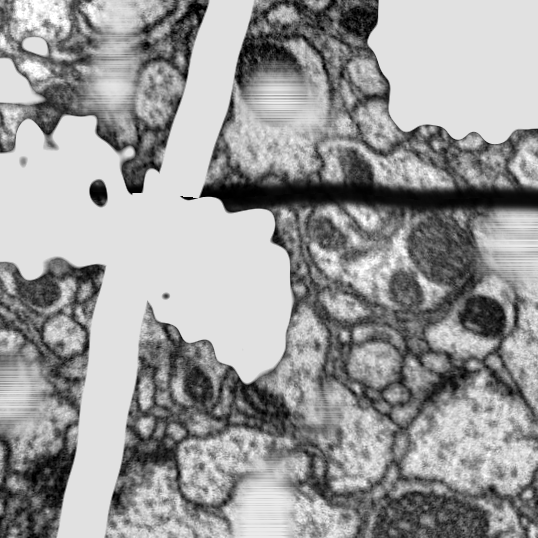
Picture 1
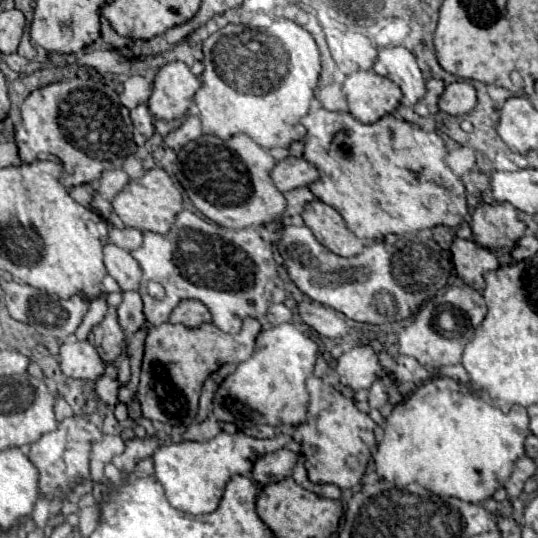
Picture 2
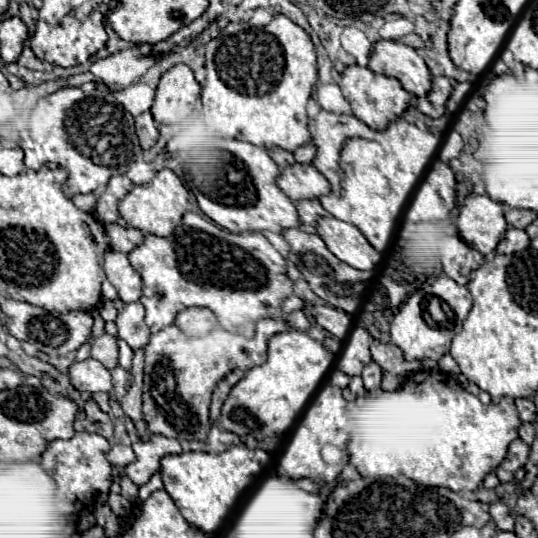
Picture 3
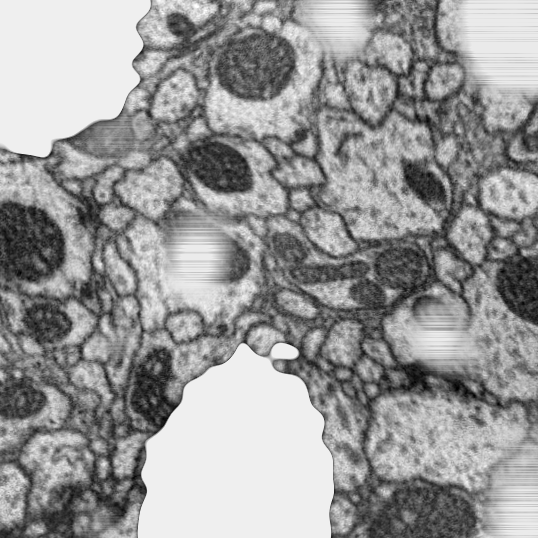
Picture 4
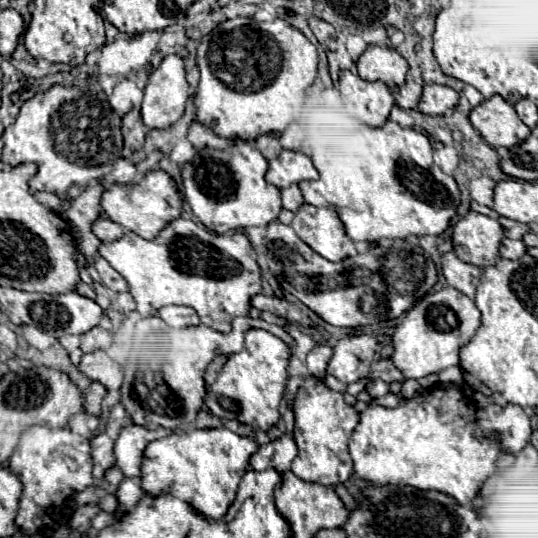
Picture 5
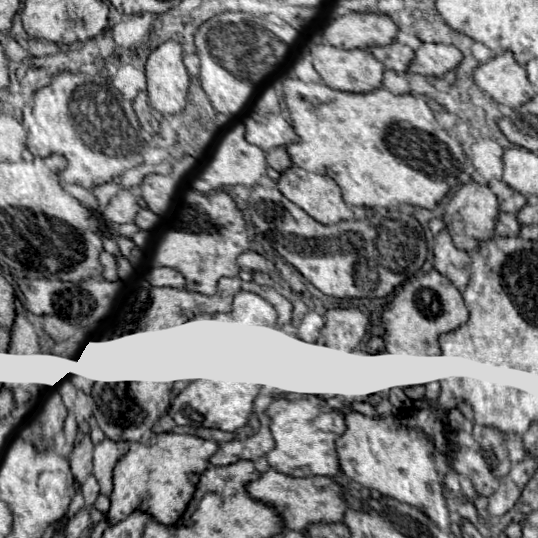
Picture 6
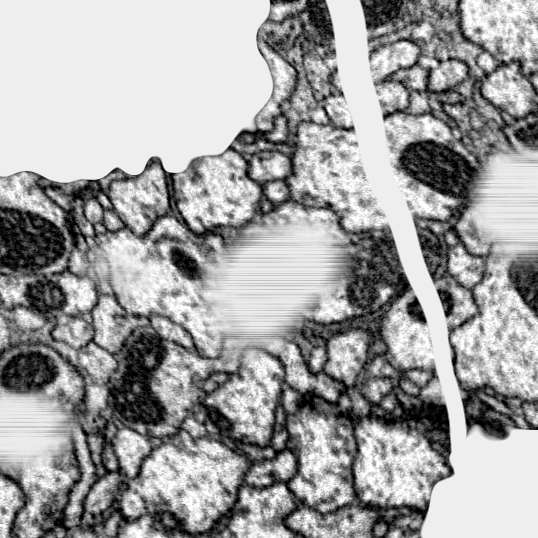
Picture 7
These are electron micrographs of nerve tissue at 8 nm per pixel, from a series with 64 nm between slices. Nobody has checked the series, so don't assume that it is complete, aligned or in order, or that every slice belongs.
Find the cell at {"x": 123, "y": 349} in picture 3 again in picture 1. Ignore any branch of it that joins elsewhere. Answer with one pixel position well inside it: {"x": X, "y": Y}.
{"x": 145, "y": 388}

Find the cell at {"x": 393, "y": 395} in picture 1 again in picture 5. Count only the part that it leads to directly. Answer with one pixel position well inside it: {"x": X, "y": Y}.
{"x": 376, "y": 388}

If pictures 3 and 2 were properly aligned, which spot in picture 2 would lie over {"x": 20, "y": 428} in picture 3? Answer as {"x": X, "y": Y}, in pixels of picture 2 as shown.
{"x": 9, "y": 417}

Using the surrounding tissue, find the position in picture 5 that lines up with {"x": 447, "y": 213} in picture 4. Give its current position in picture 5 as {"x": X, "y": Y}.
{"x": 455, "y": 215}

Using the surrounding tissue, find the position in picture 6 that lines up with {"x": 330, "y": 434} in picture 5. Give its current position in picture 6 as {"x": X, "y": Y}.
{"x": 317, "y": 434}

